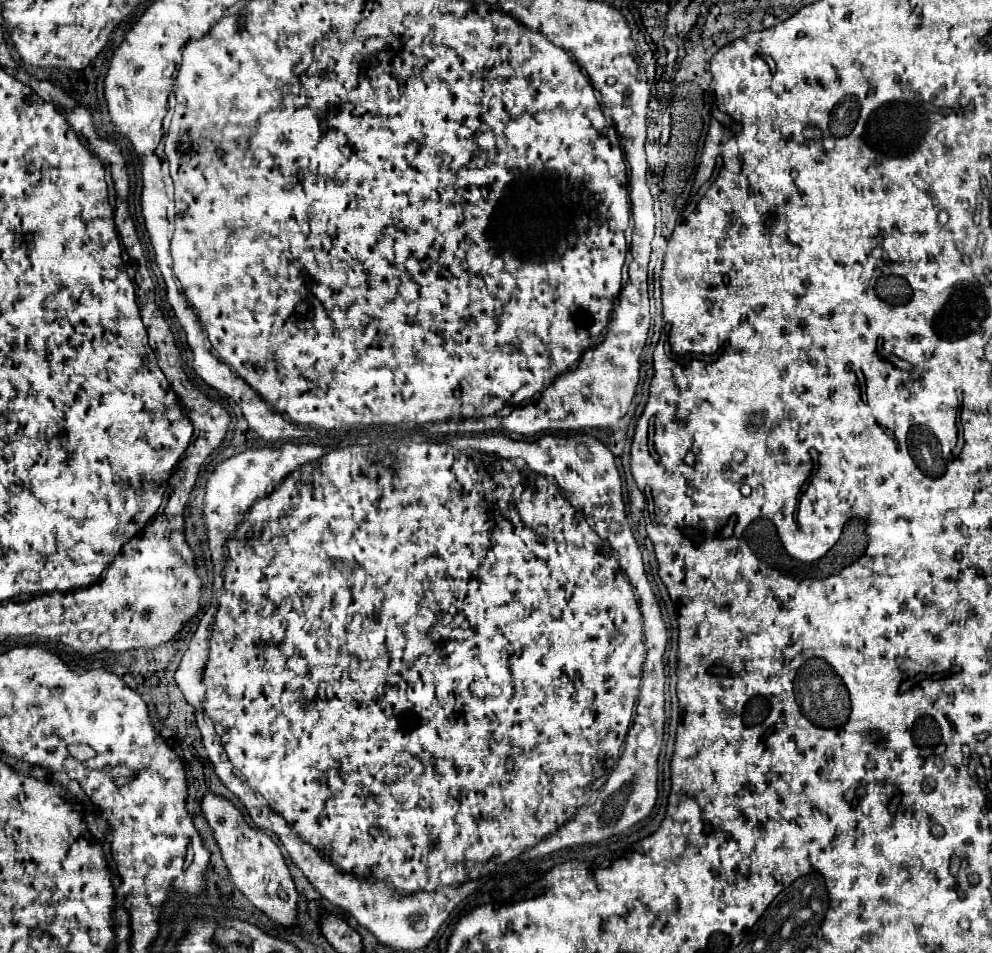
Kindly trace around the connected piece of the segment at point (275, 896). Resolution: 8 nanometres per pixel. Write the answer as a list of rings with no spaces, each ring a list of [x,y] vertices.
[[[206,793],[202,797],[200,809],[214,833],[214,839],[222,851],[222,859],[230,871],[232,881],[236,883],[236,887],[244,893],[244,897],[258,907],[262,913],[266,913],[272,921],[290,927],[296,923],[296,901],[298,901],[298,893],[294,887],[294,881],[290,877],[290,871],[284,863],[284,857],[278,849],[278,845],[262,831],[252,829],[240,809],[226,797],[214,795],[214,793]]]

